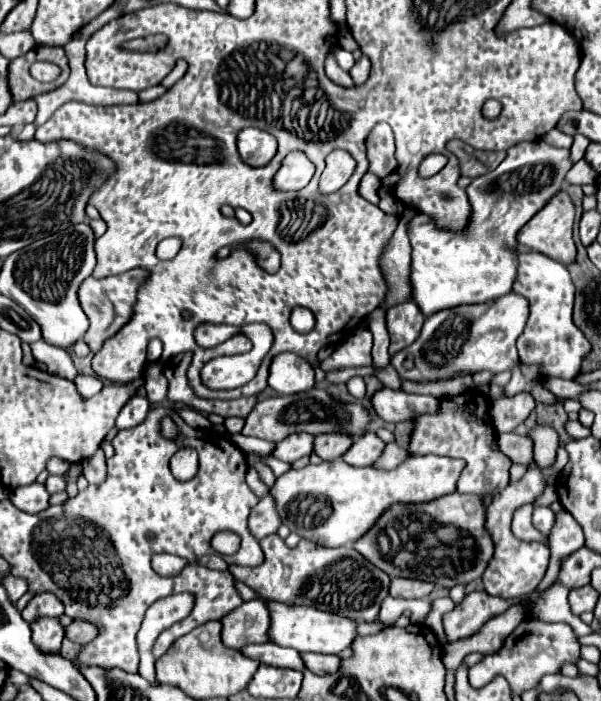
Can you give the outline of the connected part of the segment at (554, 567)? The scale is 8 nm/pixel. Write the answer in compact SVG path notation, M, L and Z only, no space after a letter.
M562 510L562 512L556 514L556 522L554 522L554 526L552 526L552 530L550 530L548 536L550 536L550 542L548 542L548 548L550 548L550 566L548 566L544 582L538 586L538 590L546 590L556 580L556 574L560 570L560 560L564 556L568 556L570 552L574 552L574 550L578 550L578 548L584 546L582 528L572 518L572 514L568 514L566 510Z

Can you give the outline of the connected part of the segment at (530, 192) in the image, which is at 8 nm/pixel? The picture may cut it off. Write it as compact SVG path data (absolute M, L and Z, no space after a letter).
M544 140L534 142L520 142L508 150L506 160L492 172L474 178L468 186L470 190L470 204L472 204L472 218L470 226L462 234L452 234L446 230L438 230L430 216L416 214L408 220L408 236L412 242L412 270L410 270L410 284L412 284L412 300L418 304L424 316L432 316L440 310L450 310L462 304L484 304L496 300L510 292L512 282L516 278L516 254L512 252L514 236L518 230L536 214L540 212L546 202L564 190L566 172L572 168L570 150L556 148L546 144Z

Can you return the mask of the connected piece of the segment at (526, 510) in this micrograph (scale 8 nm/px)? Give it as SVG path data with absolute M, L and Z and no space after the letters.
M522 504L516 512L514 512L514 518L512 518L512 532L516 538L520 540L532 540L532 542L542 542L546 544L546 538L544 534L540 534L534 526L532 526L532 510L534 506L532 504Z

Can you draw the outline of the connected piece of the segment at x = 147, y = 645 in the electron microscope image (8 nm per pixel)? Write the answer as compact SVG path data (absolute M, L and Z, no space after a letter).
M174 594L170 598L162 598L154 602L146 618L142 622L142 628L138 632L138 646L140 646L140 670L138 674L146 678L148 682L156 682L154 676L154 658L150 654L152 642L158 638L162 630L176 624L178 620L186 618L194 606L194 598L190 594Z

